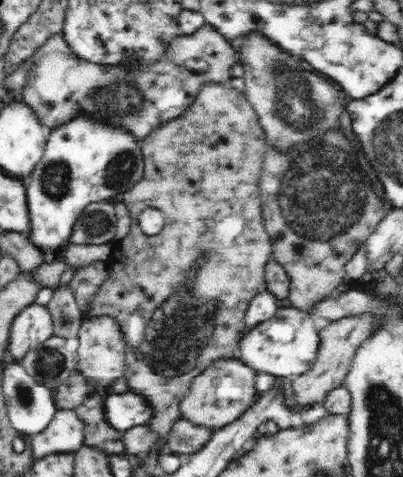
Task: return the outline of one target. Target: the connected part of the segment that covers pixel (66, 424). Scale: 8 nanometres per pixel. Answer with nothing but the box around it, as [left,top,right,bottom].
[31,409,84,461]

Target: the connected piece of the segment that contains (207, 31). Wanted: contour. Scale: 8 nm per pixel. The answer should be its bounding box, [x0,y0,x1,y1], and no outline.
[21,23,237,141]

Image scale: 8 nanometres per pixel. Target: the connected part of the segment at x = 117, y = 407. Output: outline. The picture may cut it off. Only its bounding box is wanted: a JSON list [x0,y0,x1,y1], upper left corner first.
[103,391,152,431]

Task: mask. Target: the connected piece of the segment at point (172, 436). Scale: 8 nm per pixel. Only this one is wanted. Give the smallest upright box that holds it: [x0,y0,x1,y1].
[166,419,214,455]

